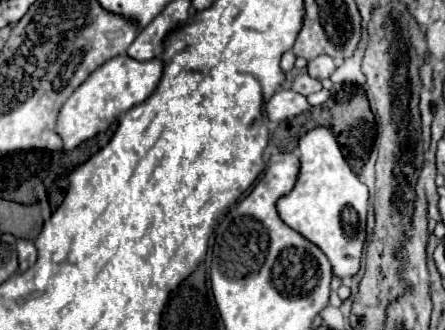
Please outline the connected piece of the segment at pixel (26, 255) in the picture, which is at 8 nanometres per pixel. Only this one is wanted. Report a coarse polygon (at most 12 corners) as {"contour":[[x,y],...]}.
{"contour":[[17,240],[19,272],[37,260],[33,240]]}

